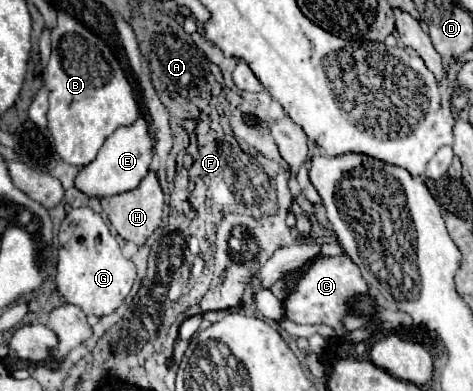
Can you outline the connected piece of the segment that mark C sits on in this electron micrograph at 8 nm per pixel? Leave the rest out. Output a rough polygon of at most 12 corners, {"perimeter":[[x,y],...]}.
{"perimeter":[[347,256],[317,258],[285,298],[297,324],[341,320],[367,284]]}

